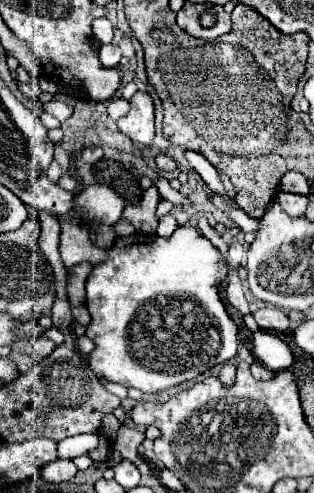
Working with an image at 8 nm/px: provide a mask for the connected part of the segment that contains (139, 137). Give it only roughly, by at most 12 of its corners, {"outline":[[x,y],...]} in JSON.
{"outline":[[137,91],[119,131],[139,145],[155,135],[153,101]]}

